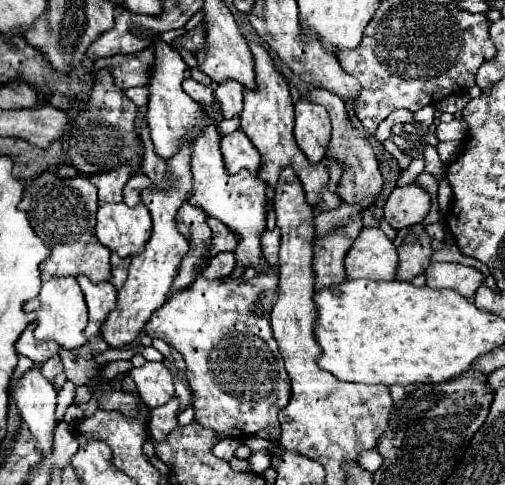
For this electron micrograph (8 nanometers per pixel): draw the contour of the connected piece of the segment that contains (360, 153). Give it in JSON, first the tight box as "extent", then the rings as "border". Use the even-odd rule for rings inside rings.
{"extent":[308,88,384,202],"border":[[[312,88],[308,92],[308,100],[316,102],[316,104],[322,104],[328,110],[328,116],[330,116],[330,122],[332,122],[332,140],[326,146],[324,158],[330,160],[330,162],[338,162],[342,166],[342,178],[338,182],[340,200],[342,202],[344,200],[346,202],[362,202],[368,194],[380,192],[382,184],[384,184],[382,172],[380,172],[380,162],[378,162],[376,152],[374,152],[372,144],[368,142],[368,138],[350,122],[346,104],[336,94],[330,94],[328,90],[322,90],[322,88]]]}

